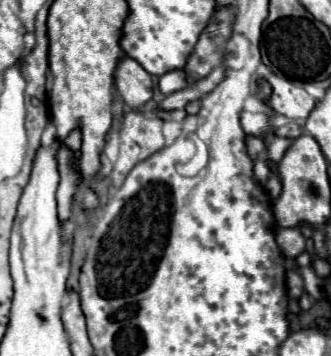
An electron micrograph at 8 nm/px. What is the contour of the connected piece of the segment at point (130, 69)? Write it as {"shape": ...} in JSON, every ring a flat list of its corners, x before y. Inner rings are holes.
{"shape":[[123,57,115,71,115,87,129,109,141,109,153,97,151,75,131,57]]}

